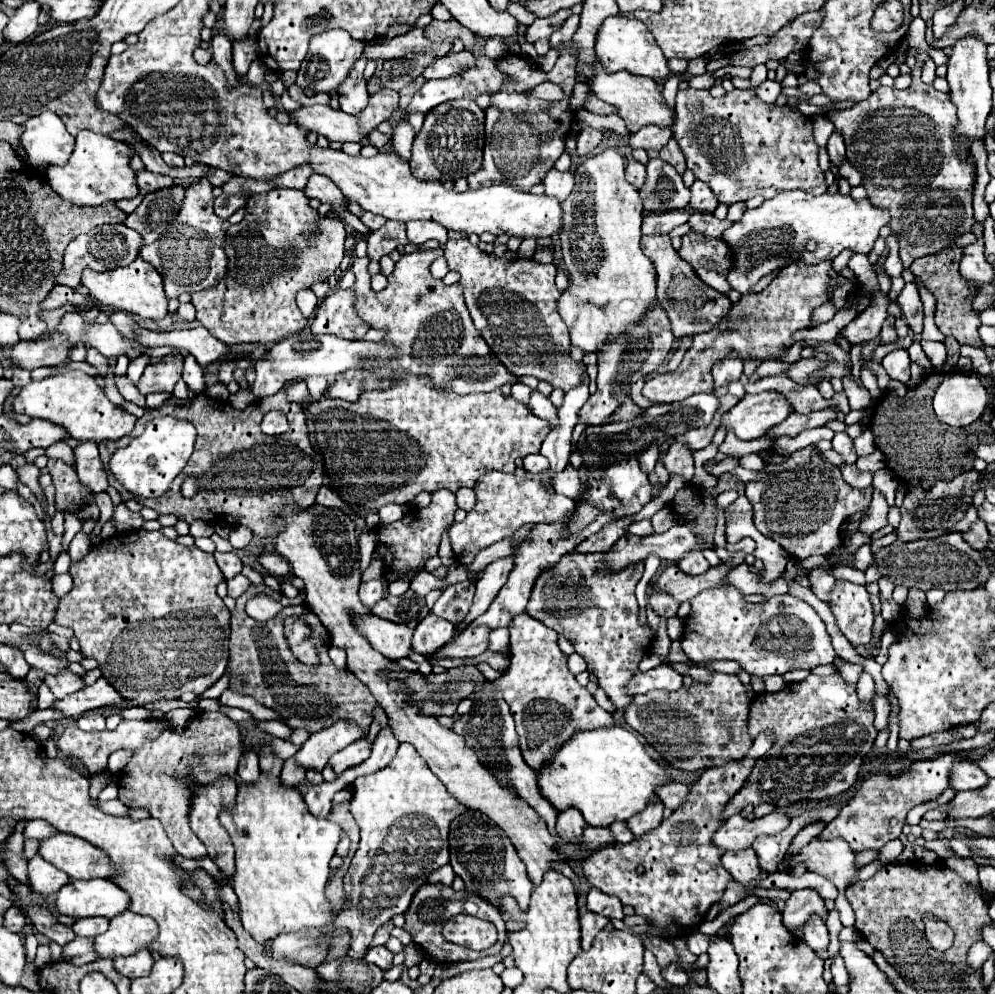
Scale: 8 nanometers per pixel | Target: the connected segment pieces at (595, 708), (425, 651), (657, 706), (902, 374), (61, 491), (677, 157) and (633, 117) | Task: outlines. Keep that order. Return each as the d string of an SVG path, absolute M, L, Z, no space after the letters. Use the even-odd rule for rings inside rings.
M528 614L510 624L510 668L492 684L502 692L516 720L520 750L526 764L540 772L570 736L582 730L612 728L614 716L600 708L592 694L580 686L566 666L566 656L556 644L558 634Z
M430 612L414 630L412 648L420 652L422 656L434 654L438 648L442 648L450 638L454 636L454 624L450 620L444 620Z
M714 674L710 684L698 684L690 690L680 688L676 692L652 690L634 696L634 702L624 710L626 722L640 732L660 754L682 770L698 770L710 766L722 766L730 760L746 756L752 740L748 736L748 710L750 700L746 698L746 686L738 676ZM728 720L730 730L722 726Z
M906 350L890 352L882 360L882 366L886 368L886 372L888 372L888 376L892 380L900 380L900 382L904 382L908 386L908 380L910 380L910 358L908 358Z
M48 460L48 472L52 476L54 488L56 488L56 508L60 512L76 512L82 502L84 496L88 492L88 488L84 484L80 484L76 470L66 466L62 460Z
M670 138L668 144L660 150L660 158L662 158L664 162L668 162L668 164L676 164L676 170L678 170L680 174L684 174L686 162L684 162L684 156L682 156L682 152L680 152L680 148L678 148L678 144L676 144L674 138Z
M594 60L590 64L592 68L592 76L586 78L588 86L592 92L596 92L596 96L612 106L618 108L618 116L622 116L622 120L628 124L630 134L634 134L636 130L640 130L644 124L658 124L658 126L672 126L674 122L674 112L666 108L664 98L660 94L660 90L656 90L656 82L650 78L642 78L642 76L634 76L630 72L606 72L604 64L600 60Z

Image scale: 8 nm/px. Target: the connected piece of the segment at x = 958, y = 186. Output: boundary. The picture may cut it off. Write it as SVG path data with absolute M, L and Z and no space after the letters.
M908 48L906 64L911 68L912 84L906 90L880 86L868 100L856 102L850 108L832 108L826 118L836 126L846 142L846 160L854 164L862 174L862 186L868 190L868 200L882 210L890 212L890 230L898 236L900 258L904 268L908 268L916 258L930 256L950 246L958 236L972 232L976 220L972 210L972 194L976 184L976 166L972 156L960 148L954 128L958 126L958 116L950 96L934 90L934 86L922 82L921 68L917 68L917 52Z

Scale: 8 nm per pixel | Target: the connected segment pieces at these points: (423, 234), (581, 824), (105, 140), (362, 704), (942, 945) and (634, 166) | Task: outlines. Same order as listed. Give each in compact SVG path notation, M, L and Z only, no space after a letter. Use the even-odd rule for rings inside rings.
M412 220L406 224L406 232L408 232L408 242L420 246L426 240L438 240L440 244L446 244L448 234L446 228L442 228L438 222L430 222L430 220Z
M566 808L558 814L556 832L562 836L564 842L580 842L584 828L586 828L586 822L578 812L578 808Z
M82 130L76 136L76 148L64 166L48 166L46 180L56 194L78 206L98 206L106 200L132 199L138 196L134 170L128 166L130 150L126 144L104 134Z
M266 584L250 586L238 600L236 608L232 612L232 632L230 632L230 670L234 670L234 676L254 676L252 680L252 696L266 704L266 708L274 708L280 712L282 722L296 730L304 728L308 732L320 732L322 728L328 728L330 724L336 724L338 720L350 720L358 724L360 728L370 728L372 724L372 708L376 706L376 700L372 692L348 670L348 668L336 668L332 660L328 658L330 648L330 634L324 628L324 624L318 620L318 616L306 606L286 606L278 612L276 618L268 622L258 622L250 618L244 610L246 602L254 598L256 594L266 594L272 600L280 600L282 594L270 590ZM286 618L300 618L308 624L312 632L312 642L316 648L316 654L320 658L320 664L308 666L302 664L286 644L284 636L284 620Z
M926 916L924 918L924 926L926 926L926 938L930 942L930 946L934 950L948 950L952 946L952 940L954 940L954 932L948 924L944 924L942 920L934 918L934 916Z
M628 160L628 164L626 164L626 180L630 184L634 184L636 188L640 188L642 182L644 182L644 176L646 176L646 168L636 160Z

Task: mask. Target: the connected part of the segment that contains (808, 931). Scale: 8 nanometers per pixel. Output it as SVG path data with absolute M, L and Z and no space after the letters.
M812 916L808 922L806 922L806 928L804 928L804 934L802 934L802 940L816 952L820 950L828 950L828 930L826 930L826 924L822 922L820 916Z

